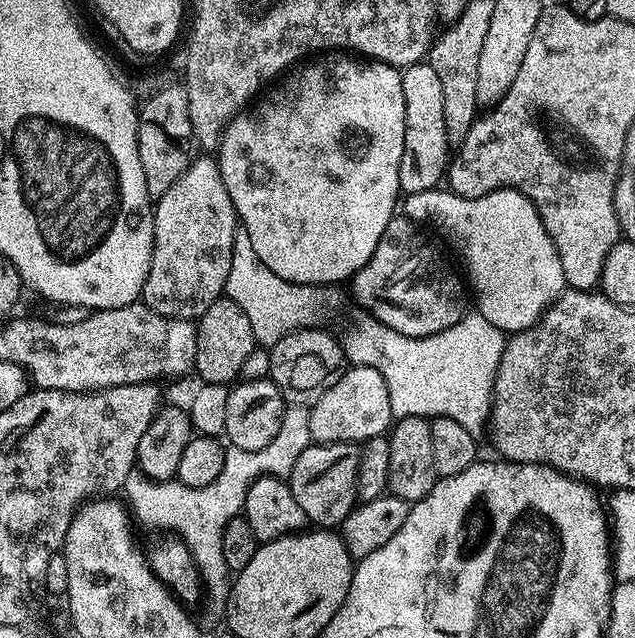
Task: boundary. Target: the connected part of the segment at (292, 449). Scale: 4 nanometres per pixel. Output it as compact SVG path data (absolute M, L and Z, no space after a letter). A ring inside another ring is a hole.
M287 405L281 419L281 431L273 435L273 440L266 447L261 447L261 451L228 448L225 467L221 467L221 475L217 475L209 487L185 487L178 479L151 481L142 473L132 471L122 492L127 493L126 504L130 516L138 524L140 521L143 525L157 525L160 530L172 531L182 537L205 578L206 590L208 587L211 591L212 603L223 607L229 600L229 570L225 554L221 552L221 535L225 531L225 523L242 514L249 487L258 477L291 474L293 463L297 463L301 451L305 451L312 443L308 410L302 405Z

